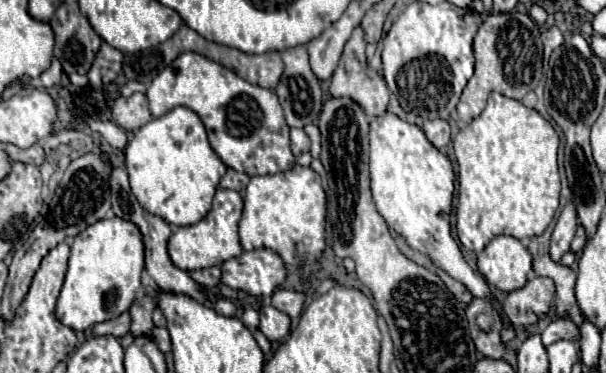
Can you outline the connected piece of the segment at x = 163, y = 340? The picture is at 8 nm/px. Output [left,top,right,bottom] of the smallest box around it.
[152,327,171,353]

